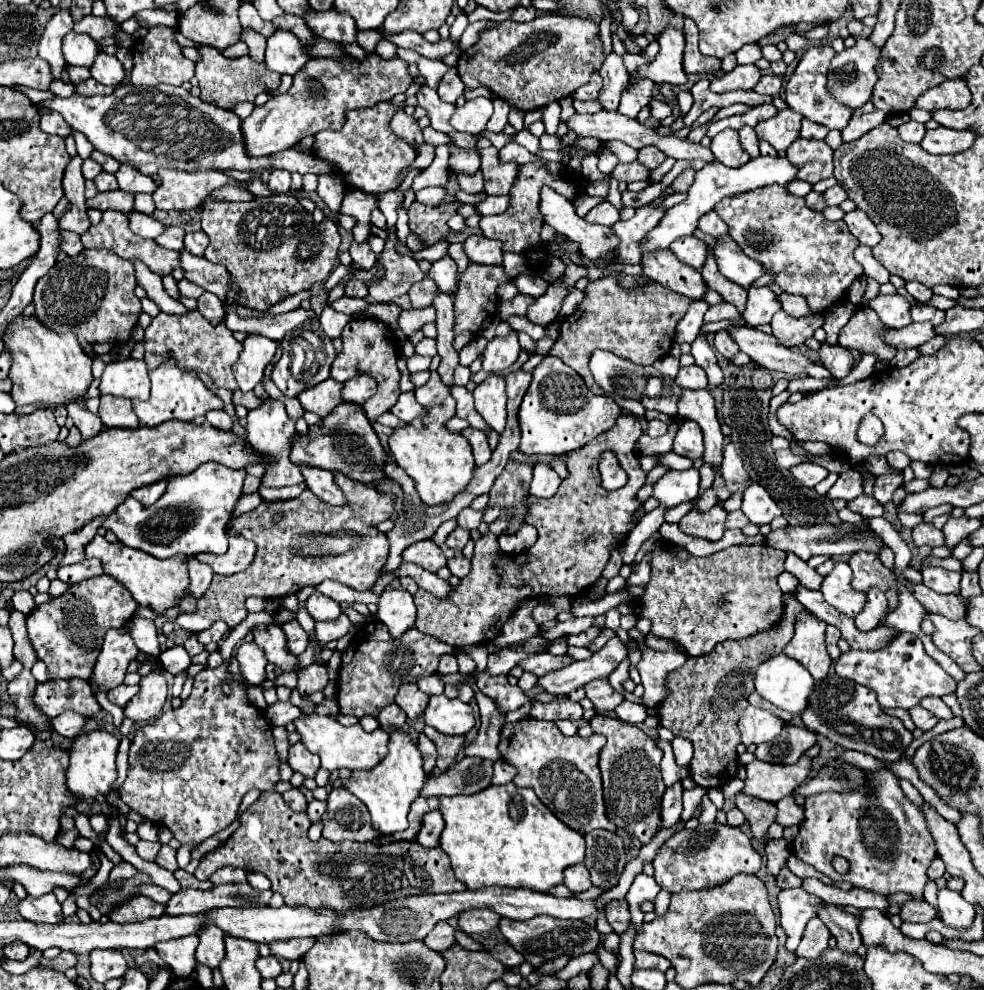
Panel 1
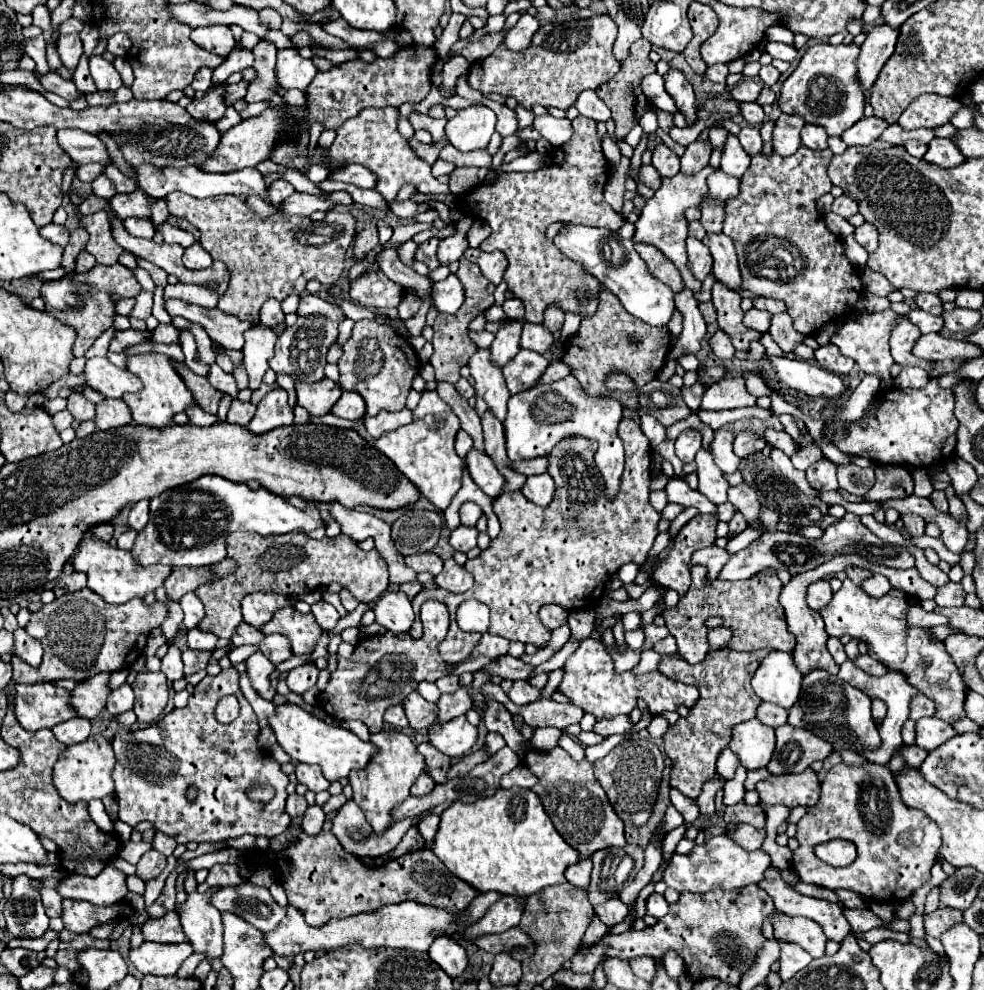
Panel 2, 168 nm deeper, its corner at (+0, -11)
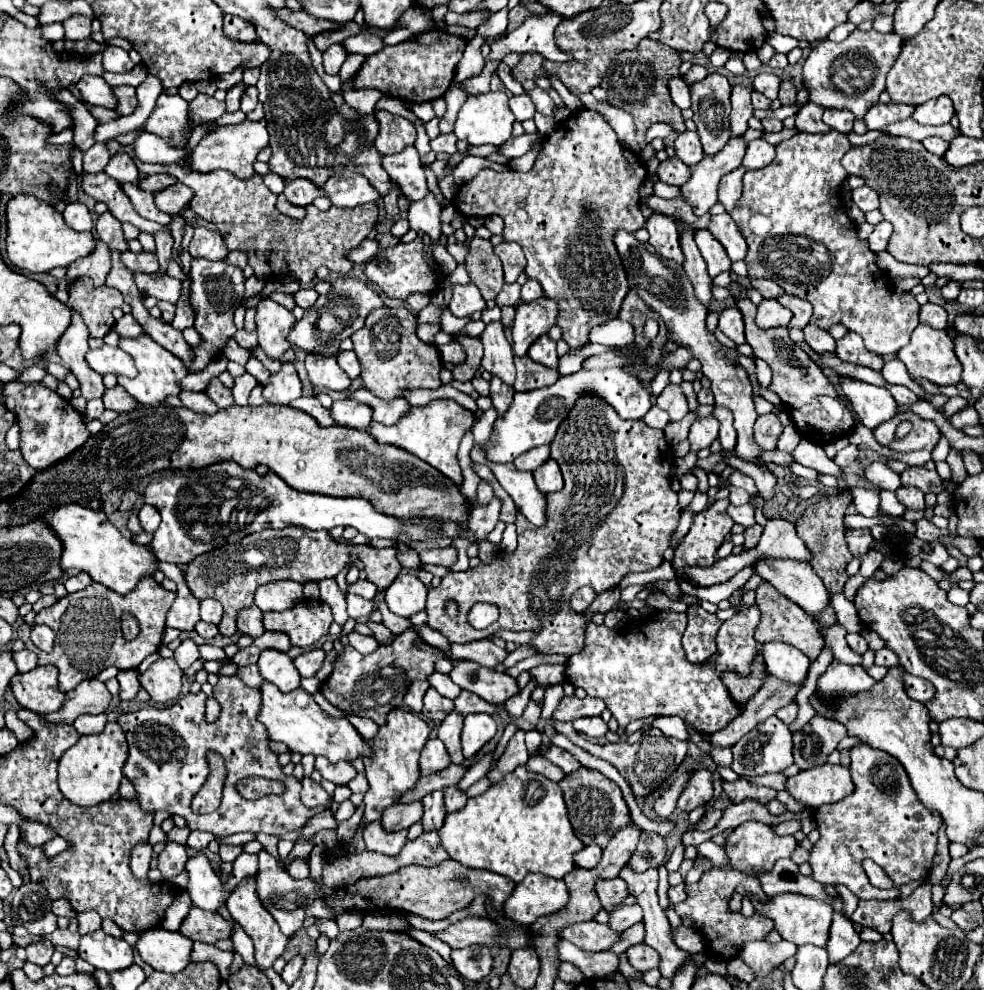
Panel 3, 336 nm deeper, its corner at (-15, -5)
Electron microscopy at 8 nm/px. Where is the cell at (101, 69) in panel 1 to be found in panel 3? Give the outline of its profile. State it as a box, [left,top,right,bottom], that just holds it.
[102,47,134,73]

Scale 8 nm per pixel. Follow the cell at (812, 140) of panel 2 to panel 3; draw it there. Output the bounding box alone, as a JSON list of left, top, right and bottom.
[824,111,854,133]

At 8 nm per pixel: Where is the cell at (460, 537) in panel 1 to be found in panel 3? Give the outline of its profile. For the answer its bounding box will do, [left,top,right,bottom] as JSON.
[468,499,500,543]

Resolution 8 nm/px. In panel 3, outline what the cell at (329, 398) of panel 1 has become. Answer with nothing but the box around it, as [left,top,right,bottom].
[306,355,350,391]

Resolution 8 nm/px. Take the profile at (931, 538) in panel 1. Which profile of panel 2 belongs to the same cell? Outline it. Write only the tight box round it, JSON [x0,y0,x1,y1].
[901,513,925,537]

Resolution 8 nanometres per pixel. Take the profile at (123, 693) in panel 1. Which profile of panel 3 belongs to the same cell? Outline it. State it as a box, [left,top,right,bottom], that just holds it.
[118,671,140,701]

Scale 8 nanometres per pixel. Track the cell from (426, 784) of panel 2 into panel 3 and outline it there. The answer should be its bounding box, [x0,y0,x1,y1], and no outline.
[422,791,446,831]

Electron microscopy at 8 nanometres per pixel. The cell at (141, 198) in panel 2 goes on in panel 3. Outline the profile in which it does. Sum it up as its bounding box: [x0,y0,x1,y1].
[154,181,192,215]

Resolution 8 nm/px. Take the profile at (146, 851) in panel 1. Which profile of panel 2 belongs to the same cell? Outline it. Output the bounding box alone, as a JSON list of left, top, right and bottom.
[137,849,165,881]

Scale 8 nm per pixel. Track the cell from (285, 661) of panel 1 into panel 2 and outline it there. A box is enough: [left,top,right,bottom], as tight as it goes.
[231,623,263,647]

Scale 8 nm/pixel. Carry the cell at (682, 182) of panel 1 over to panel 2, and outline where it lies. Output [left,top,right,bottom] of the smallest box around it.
[681,141,711,173]

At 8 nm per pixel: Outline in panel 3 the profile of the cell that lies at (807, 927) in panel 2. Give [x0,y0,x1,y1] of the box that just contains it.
[748,893,834,947]

